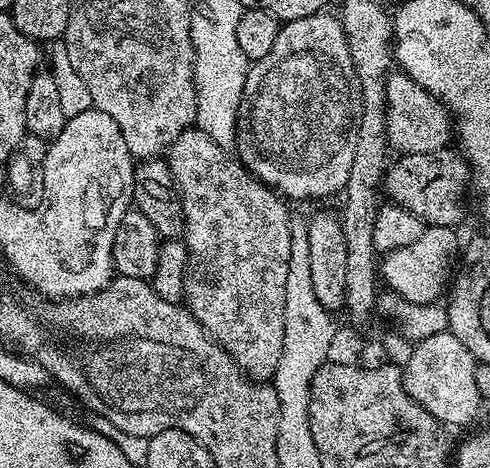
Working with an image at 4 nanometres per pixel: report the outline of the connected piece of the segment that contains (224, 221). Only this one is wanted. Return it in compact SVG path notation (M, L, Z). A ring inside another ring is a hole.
M195 126L187 128L182 135L172 143L166 153L168 169L176 183L176 189L180 191L180 201L184 211L184 245L188 247L188 270L184 278L183 299L186 307L192 313L193 318L208 331L211 339L219 344L222 350L231 354L233 362L240 367L245 376L256 382L271 381L272 375L278 370L278 360L282 358L282 340L286 330L286 274L290 262L290 238L292 237L293 217L288 217L289 205L273 189L266 184L261 184L239 159L228 157L229 153L214 138L210 138L202 129Z

